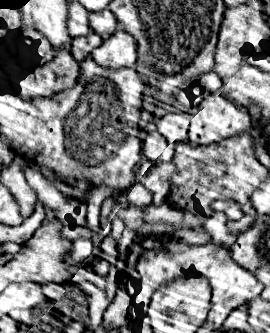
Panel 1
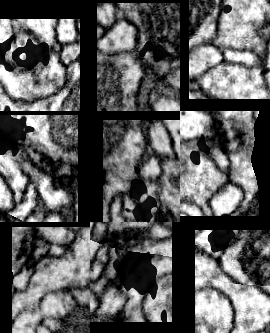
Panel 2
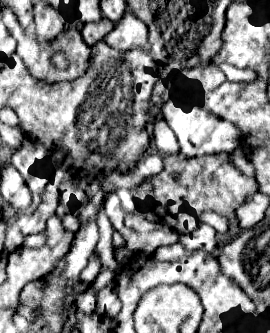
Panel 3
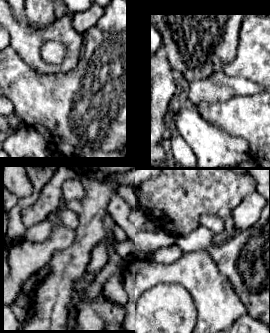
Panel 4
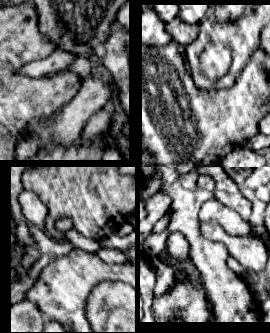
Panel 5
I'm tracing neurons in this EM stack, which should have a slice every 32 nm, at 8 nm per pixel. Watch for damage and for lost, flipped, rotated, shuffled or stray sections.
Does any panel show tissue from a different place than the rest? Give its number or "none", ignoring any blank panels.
none

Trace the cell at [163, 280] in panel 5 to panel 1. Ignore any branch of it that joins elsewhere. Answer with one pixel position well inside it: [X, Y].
[118, 315]

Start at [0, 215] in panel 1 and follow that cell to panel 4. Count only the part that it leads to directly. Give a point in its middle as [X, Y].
[14, 177]

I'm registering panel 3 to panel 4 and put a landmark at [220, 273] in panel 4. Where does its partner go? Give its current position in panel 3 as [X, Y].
[224, 270]

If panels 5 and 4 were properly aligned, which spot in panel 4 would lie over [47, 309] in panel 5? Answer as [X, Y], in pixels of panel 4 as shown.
[225, 321]

